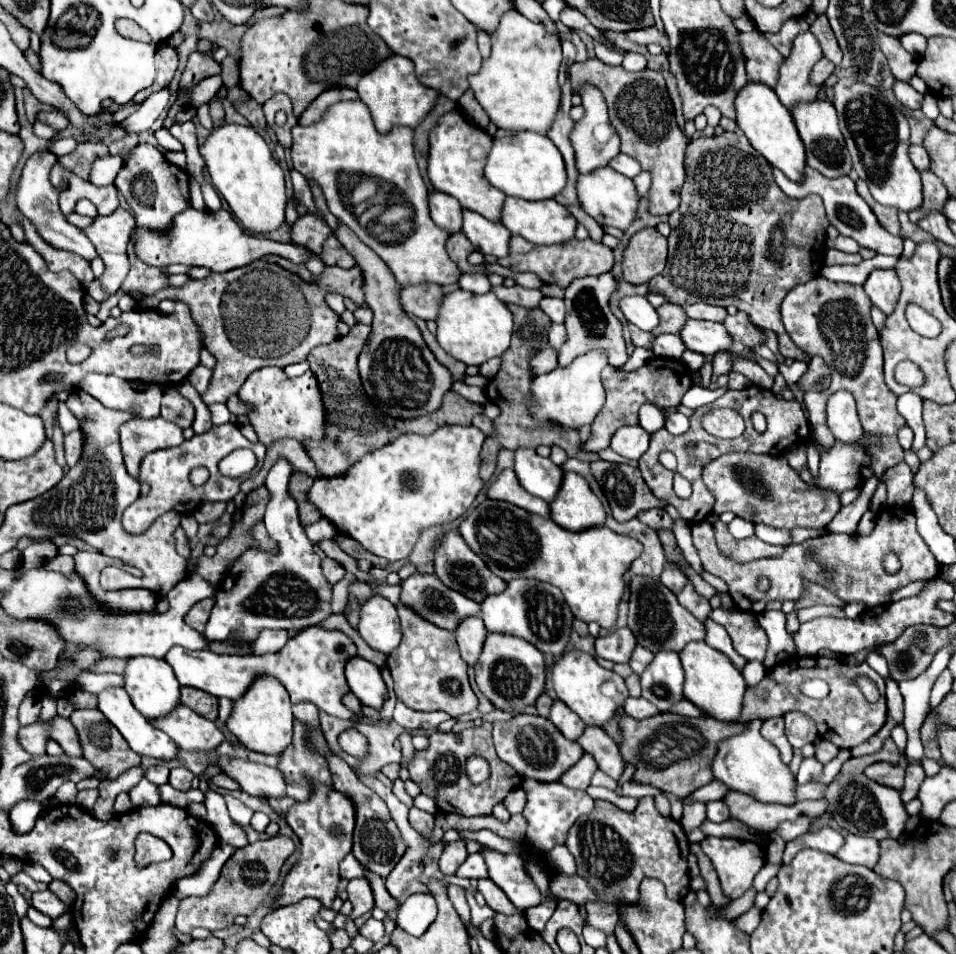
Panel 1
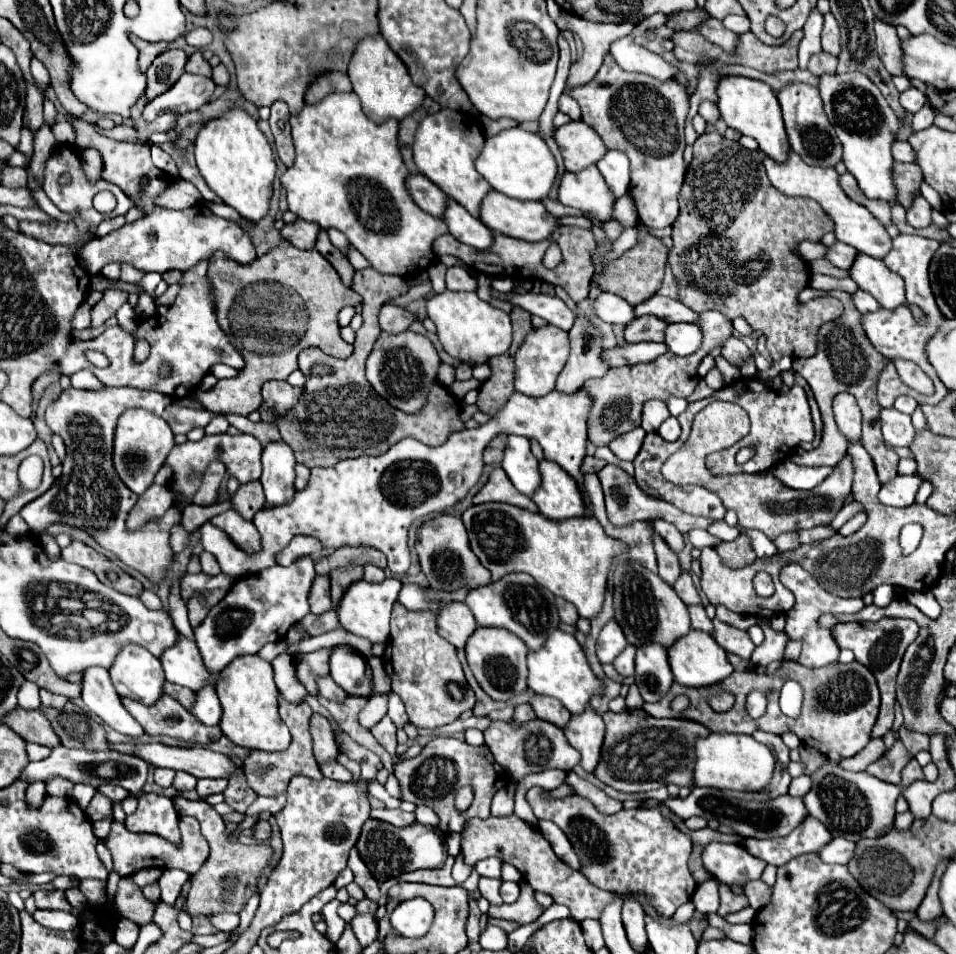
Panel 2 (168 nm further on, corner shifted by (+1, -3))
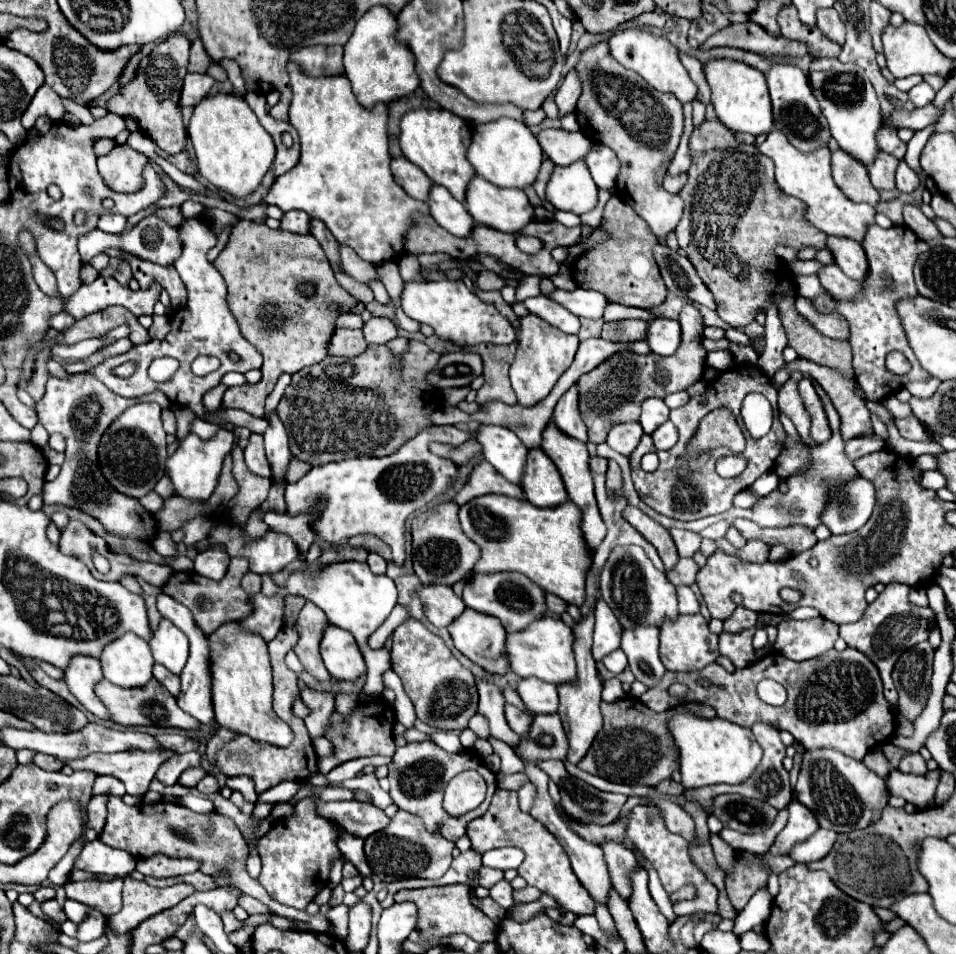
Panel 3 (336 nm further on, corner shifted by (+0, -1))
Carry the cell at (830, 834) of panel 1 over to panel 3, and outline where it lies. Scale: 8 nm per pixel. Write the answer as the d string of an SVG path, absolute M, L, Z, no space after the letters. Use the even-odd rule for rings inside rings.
M796 798L788 804L788 824L784 830L776 836L774 846L770 848L770 854L788 854L788 850L794 846L794 842L802 842L808 836L816 832L818 824L816 818L808 808L804 808Z

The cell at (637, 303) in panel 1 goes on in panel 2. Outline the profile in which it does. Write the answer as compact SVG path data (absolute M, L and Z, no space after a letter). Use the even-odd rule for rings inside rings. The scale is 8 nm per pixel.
M603 292L595 300L595 312L601 320L611 324L631 324L637 318L635 308L625 298L619 298L617 294L609 292Z

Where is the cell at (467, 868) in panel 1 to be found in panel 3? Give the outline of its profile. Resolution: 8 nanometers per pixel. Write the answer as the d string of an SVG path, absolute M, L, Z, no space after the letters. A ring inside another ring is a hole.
M508 846L508 848L496 848L496 850L488 850L482 856L482 864L488 868L498 868L498 870L510 870L510 868L518 868L524 860L524 852L516 846Z

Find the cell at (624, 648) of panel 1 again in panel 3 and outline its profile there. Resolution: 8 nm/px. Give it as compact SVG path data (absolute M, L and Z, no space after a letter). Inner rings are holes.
M598 600L596 608L594 608L594 616L596 616L596 628L594 628L592 656L598 662L606 654L610 654L612 650L620 648L622 626L620 626L614 612L608 608L608 604L604 600Z

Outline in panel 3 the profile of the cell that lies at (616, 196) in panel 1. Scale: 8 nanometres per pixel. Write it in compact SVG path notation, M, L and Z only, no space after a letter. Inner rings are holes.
M582 160L572 162L570 166L556 166L546 184L546 200L566 212L584 214L596 206L598 186L594 184L588 168Z

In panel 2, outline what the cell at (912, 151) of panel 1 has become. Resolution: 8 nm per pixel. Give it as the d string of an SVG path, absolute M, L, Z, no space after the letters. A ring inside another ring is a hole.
M895 142L893 144L893 158L897 160L897 162L915 162L917 160L917 154L915 154L915 150L911 148L911 144L909 142Z

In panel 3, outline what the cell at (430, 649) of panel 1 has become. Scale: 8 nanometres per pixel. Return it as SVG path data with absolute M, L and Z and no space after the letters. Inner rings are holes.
M408 618L394 630L392 670L400 676L402 686L416 708L418 720L440 730L468 728L468 720L478 708L476 680L472 672L454 658L444 640L432 634L422 622Z

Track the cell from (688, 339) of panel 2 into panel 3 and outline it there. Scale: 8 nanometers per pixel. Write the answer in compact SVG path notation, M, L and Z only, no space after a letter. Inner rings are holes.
M656 318L648 322L646 342L654 354L670 356L680 344L680 324L676 320Z

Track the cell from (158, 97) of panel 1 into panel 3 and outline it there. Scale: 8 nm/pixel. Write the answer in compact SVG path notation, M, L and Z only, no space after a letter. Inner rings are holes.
M186 74L180 106L196 106L202 98L208 96L214 80L208 74Z

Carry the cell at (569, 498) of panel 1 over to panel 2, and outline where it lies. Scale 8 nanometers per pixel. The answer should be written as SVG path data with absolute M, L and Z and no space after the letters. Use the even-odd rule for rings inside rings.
M541 460L541 486L531 496L549 520L571 520L587 514L579 484L555 462Z

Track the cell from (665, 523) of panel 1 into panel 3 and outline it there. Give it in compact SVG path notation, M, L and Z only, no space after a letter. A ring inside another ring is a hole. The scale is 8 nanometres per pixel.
M672 528L670 534L672 534L674 542L676 542L676 548L678 548L680 556L692 558L700 550L700 544L702 544L702 536L700 534L688 532L688 530L678 530L678 528Z

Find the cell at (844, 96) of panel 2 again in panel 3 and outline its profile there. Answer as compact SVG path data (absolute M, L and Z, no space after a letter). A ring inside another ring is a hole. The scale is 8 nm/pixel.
M812 58L808 80L820 104L820 110L828 120L832 138L844 152L852 154L862 164L872 164L874 156L878 154L876 132L882 128L882 112L866 72L860 66L844 64L838 58Z

